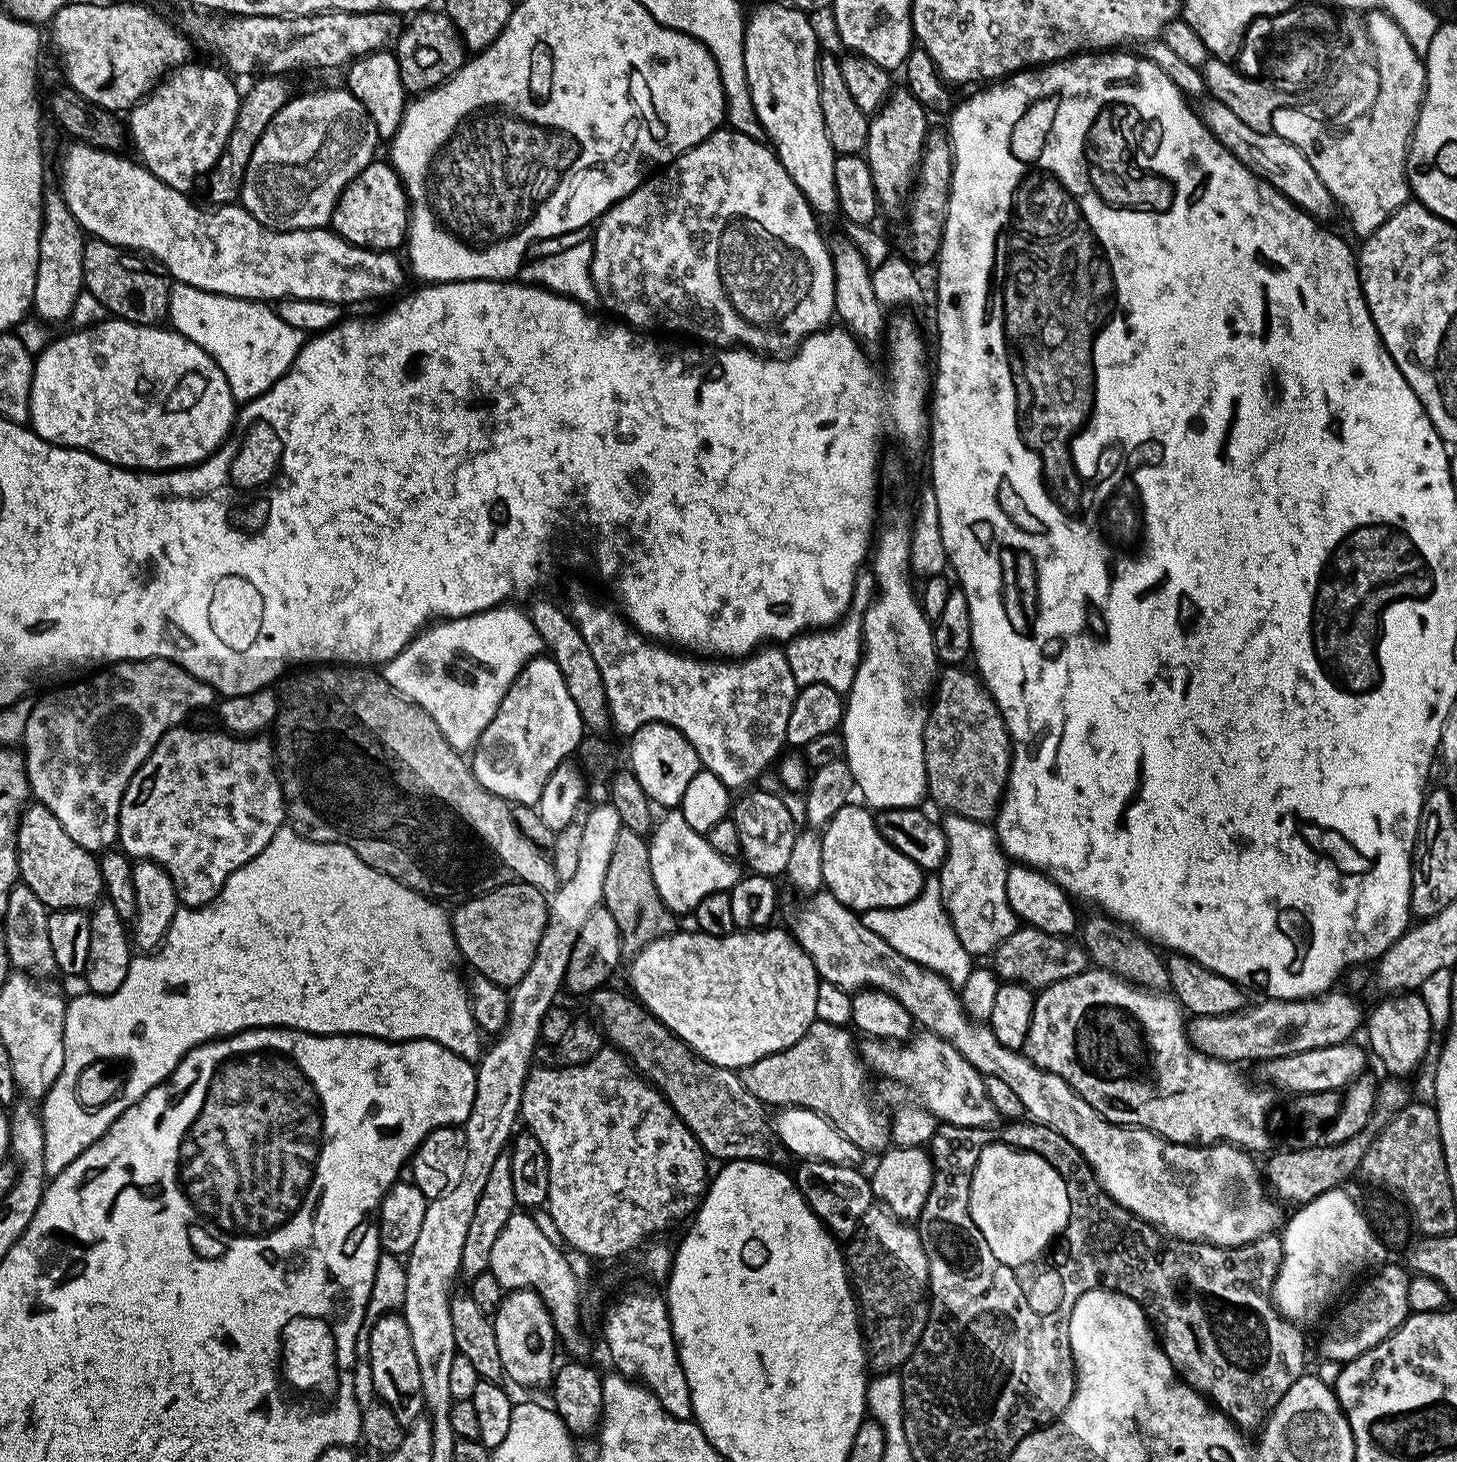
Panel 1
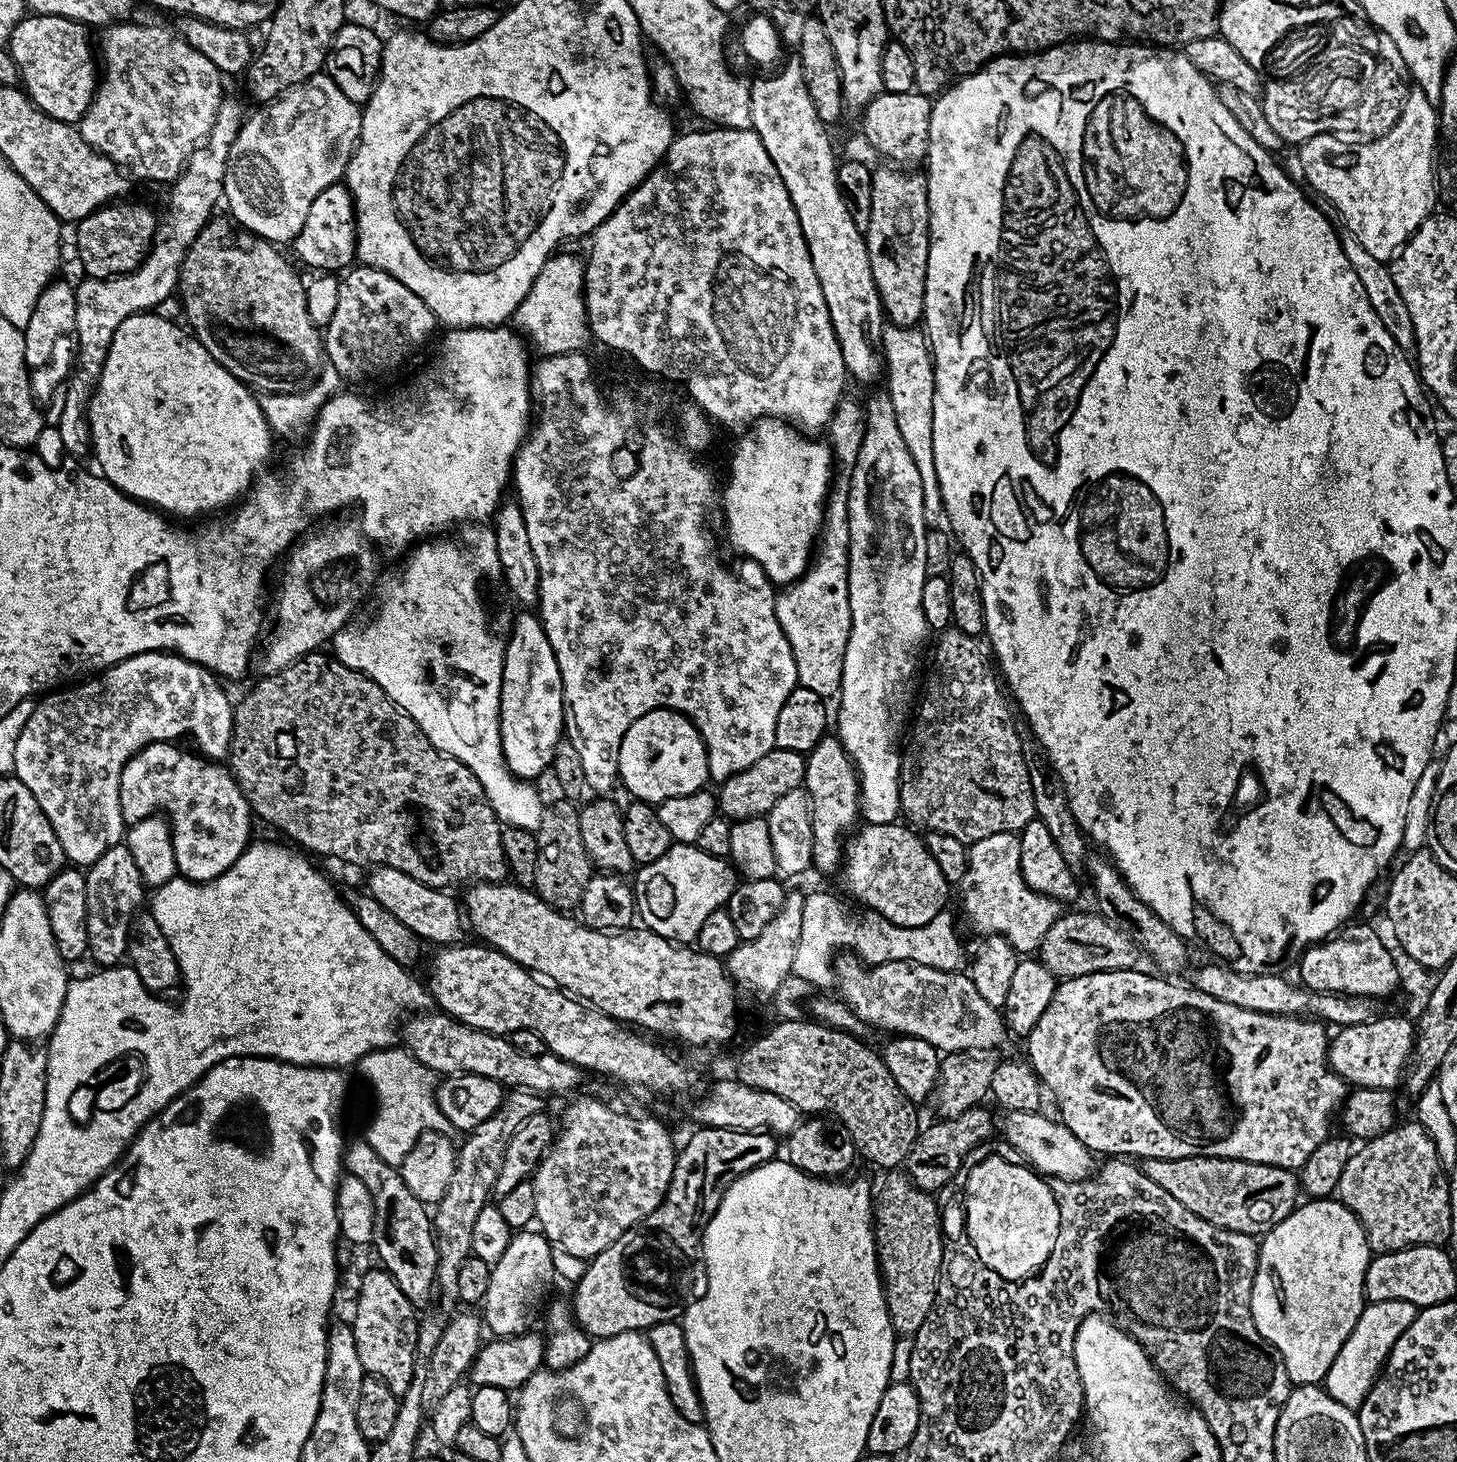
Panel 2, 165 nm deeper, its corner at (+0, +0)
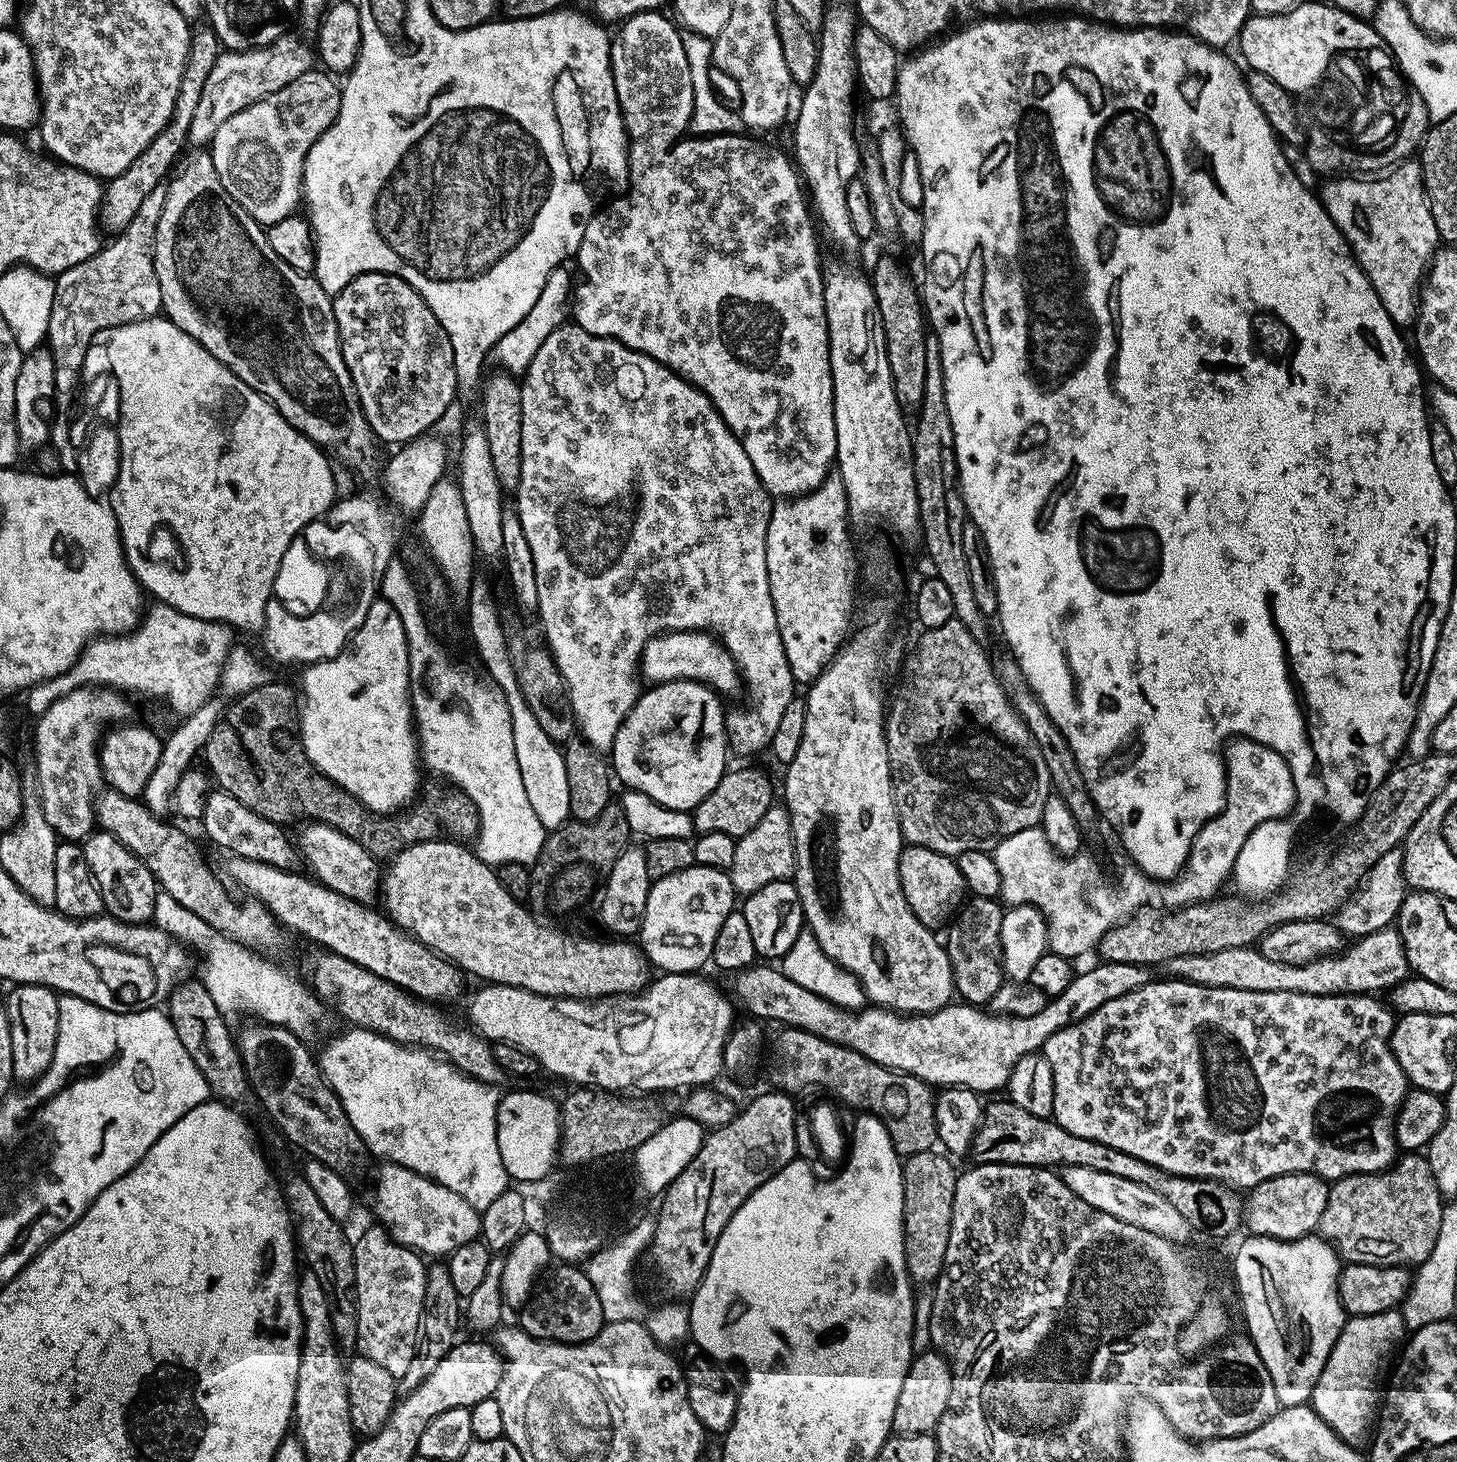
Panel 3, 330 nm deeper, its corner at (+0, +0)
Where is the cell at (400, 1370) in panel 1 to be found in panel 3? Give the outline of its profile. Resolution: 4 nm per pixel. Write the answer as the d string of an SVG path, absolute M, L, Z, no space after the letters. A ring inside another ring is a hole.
M375 1227L368 1228L360 1237L355 1237L352 1245L356 1279L354 1299L358 1310L356 1348L359 1355L370 1358L370 1362L378 1362L378 1366L390 1370L390 1374L398 1378L406 1374L406 1369L410 1367L410 1358L414 1358L417 1349L418 1326L424 1309L424 1291L427 1282L426 1264L419 1252L413 1252L411 1248L404 1248L396 1243L383 1227Z

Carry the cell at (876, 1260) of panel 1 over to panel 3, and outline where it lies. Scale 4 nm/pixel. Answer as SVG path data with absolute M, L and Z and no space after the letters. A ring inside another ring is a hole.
M929 1150L907 1157L902 1164L904 1258L908 1277L917 1285L931 1285L944 1268L958 1175L958 1168L951 1163L955 1164L943 1151Z

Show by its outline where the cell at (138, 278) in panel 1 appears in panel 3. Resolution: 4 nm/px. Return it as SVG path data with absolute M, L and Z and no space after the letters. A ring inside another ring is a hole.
M197 27L192 33L190 54L186 58L186 70L178 92L178 102L174 106L174 114L170 118L170 122L161 130L158 138L154 138L154 142L150 142L150 146L146 146L146 150L142 150L142 154L138 154L138 158L134 158L134 162L129 168L122 170L122 174L113 176L107 181L104 199L100 201L98 213L99 227L105 233L108 231L112 232L111 234L119 234L130 226L130 222L138 214L138 208L142 206L146 197L149 194L154 194L154 190L169 179L170 173L177 167L176 159L179 158L180 151L188 144L190 122L194 118L198 98L202 98L202 86L206 86L206 78L210 78L210 70L214 70L214 62L218 62L222 51L222 45L216 33L212 31L211 27L203 27L200 29Z

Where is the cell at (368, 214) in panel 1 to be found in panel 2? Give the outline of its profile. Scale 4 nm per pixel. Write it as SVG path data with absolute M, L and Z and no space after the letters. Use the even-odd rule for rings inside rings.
M341 182L326 186L314 202L310 202L310 214L302 222L294 241L295 259L308 268L320 268L324 274L340 274L353 267L356 260L356 203L352 201L352 192L347 183Z

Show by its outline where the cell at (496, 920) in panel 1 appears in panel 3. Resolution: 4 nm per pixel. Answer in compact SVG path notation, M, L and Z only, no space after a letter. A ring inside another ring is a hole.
M308 822L305 828L294 836L294 844L298 849L298 856L304 859L307 871L313 880L319 884L325 884L330 890L342 894L351 900L357 900L360 904L371 905L372 899L377 899L382 888L382 868L379 868L377 857L367 852L360 843L346 834L342 834L336 828L325 824Z

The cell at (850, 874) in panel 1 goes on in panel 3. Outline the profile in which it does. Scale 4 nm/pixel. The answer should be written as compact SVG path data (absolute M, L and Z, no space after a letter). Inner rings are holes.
M905 847L900 853L898 874L906 902L922 926L933 930L943 929L953 919L957 909L965 903L964 879L951 856L944 856L929 848Z

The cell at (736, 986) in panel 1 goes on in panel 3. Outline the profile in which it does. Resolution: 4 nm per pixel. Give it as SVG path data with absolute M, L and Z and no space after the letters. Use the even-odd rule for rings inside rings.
M451 838L423 840L422 843L404 848L397 856L391 857L389 864L392 865L386 868L382 876L382 900L384 896L385 908L383 908L383 911L386 913L387 918L396 924L397 927L401 928L402 931L409 932L413 938L418 942L422 942L430 951L438 953L439 956L455 964L461 972L467 974L469 977L477 976L480 982L490 984L518 986L519 988L525 988L543 996L569 996L575 1000L587 1001L598 1000L602 996L627 996L635 994L649 983L650 975L648 976L648 968L650 969L650 961L635 943L632 945L632 942L625 942L620 938L608 938L608 941L603 944L602 941L591 940L588 936L571 936L570 933L559 932L558 929L551 928L548 924L539 924L535 920L537 917L521 901L515 900L502 886L502 882L498 882L495 871L489 865L483 864L475 851L463 843Z

